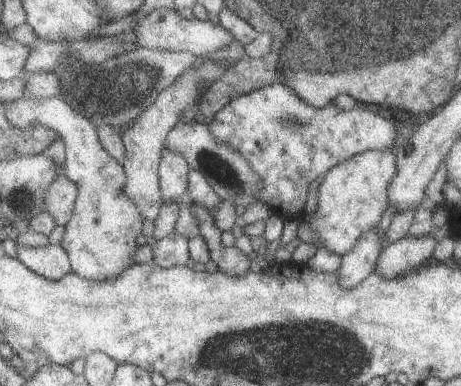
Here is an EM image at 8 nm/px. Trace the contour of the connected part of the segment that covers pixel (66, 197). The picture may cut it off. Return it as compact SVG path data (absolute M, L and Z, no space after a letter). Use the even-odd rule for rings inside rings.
M62 174L48 186L43 198L43 210L52 216L57 225L64 227L72 216L77 194L76 183Z

